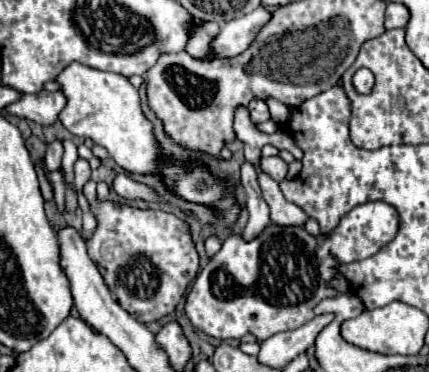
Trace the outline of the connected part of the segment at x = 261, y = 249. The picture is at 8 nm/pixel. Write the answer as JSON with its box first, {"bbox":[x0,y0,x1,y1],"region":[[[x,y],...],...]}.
{"bbox":[185,201,397,341],"region":[[[371,201],[351,209],[329,235],[311,235],[303,225],[281,227],[275,223],[269,223],[251,241],[245,241],[243,235],[233,233],[223,241],[223,247],[209,259],[209,263],[197,275],[185,301],[185,315],[189,317],[195,329],[221,341],[241,339],[245,333],[251,333],[259,341],[265,341],[279,331],[297,329],[313,319],[313,307],[317,307],[317,303],[327,297],[339,295],[335,287],[329,287],[331,279],[341,277],[339,269],[353,261],[361,261],[375,255],[383,245],[387,245],[395,237],[397,229],[397,211],[383,201]]]}

